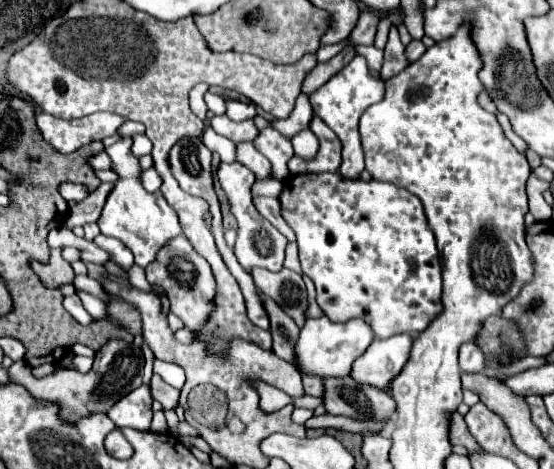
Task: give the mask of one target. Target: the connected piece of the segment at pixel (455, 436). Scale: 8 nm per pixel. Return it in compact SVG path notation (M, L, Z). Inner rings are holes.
M451 413L451 425L449 425L449 441L451 445L463 445L465 449L479 451L479 445L467 431L467 425L459 413Z

